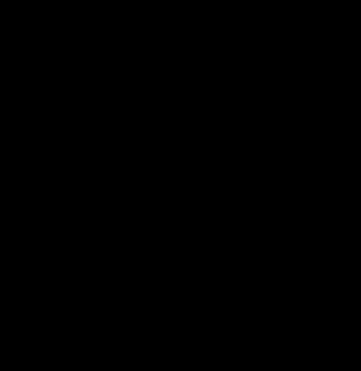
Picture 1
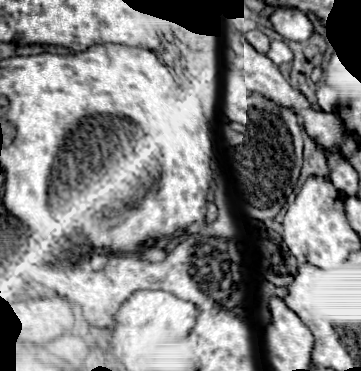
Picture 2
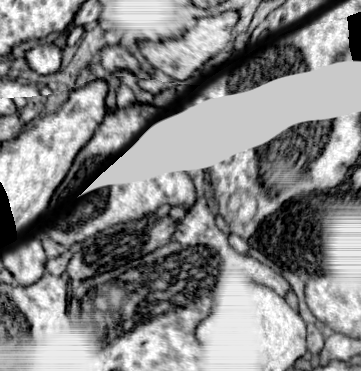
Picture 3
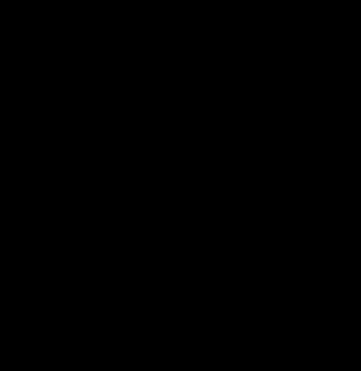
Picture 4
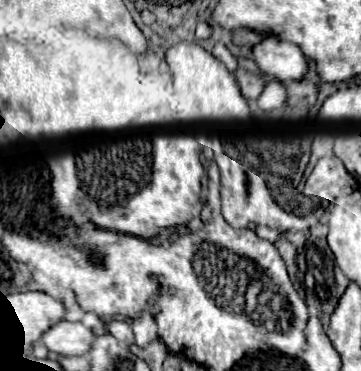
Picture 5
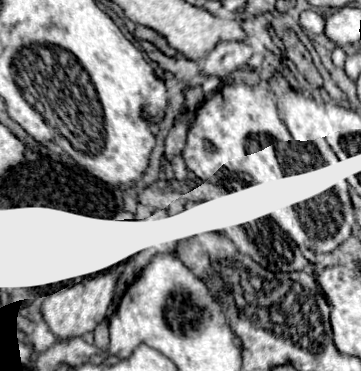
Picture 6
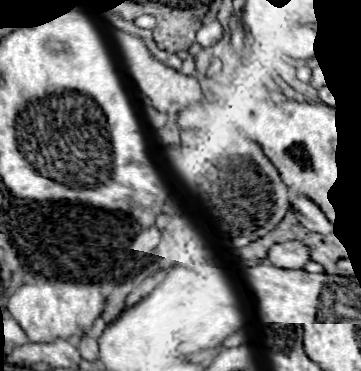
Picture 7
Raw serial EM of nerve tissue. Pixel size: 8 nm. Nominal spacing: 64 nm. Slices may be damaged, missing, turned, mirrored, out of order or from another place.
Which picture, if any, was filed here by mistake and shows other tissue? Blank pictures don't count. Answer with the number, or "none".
none

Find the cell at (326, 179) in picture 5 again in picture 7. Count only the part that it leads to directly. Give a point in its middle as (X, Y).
(289, 255)

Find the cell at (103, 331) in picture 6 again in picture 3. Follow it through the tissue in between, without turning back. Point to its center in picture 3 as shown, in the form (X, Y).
(314, 339)

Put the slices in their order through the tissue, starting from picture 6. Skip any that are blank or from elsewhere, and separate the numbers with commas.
6, 7, 3, 2, 5

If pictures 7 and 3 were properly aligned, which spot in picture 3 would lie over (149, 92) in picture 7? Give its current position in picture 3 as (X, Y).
(193, 66)

